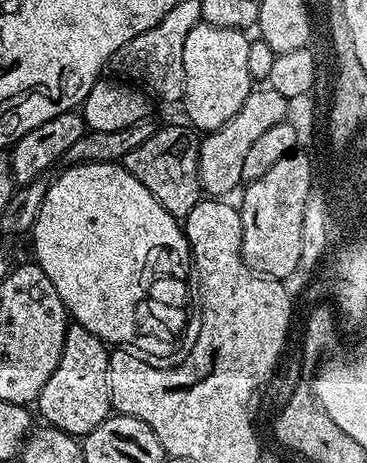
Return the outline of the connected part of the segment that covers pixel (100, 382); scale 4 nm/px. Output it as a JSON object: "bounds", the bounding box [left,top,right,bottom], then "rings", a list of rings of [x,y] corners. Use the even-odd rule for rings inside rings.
{"bounds":[34,322,113,438],"rings":[[[75,322],[69,323],[62,346],[62,358],[58,358],[54,374],[50,374],[46,386],[42,386],[40,396],[34,402],[51,427],[61,428],[74,437],[83,438],[110,415],[113,406],[106,382],[108,353],[104,341],[90,334],[90,330]]]}

